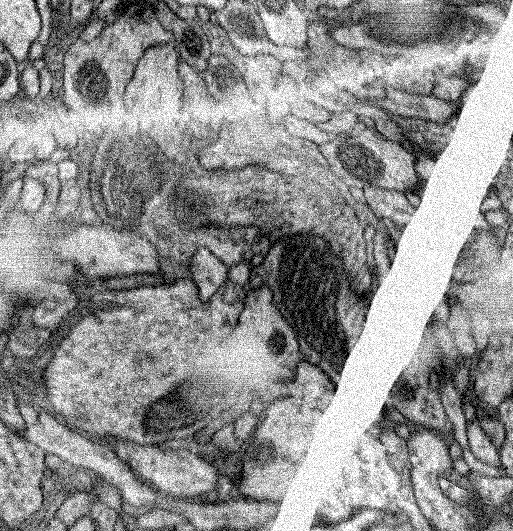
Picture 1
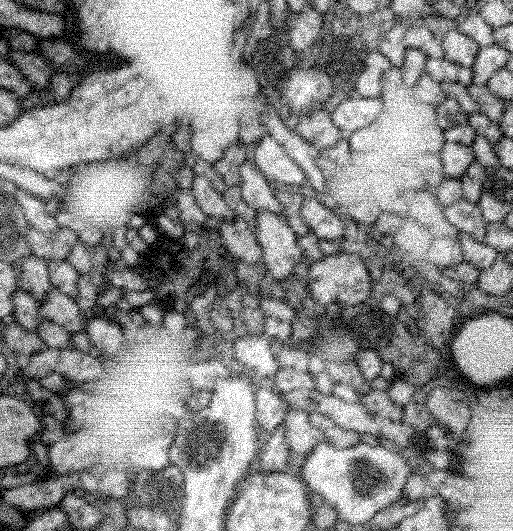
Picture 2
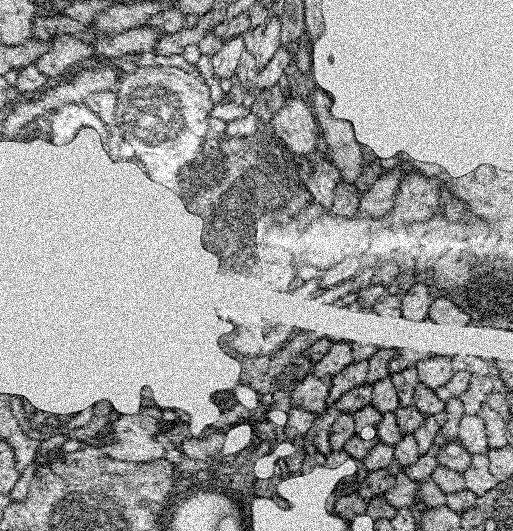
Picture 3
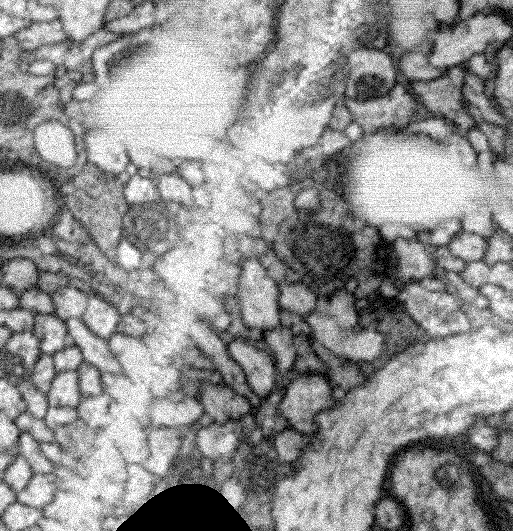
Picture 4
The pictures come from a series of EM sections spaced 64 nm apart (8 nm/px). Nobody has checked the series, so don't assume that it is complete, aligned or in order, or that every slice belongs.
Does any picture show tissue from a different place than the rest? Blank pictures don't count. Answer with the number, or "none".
1

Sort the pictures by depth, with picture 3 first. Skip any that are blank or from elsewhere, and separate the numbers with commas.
3, 4, 2

